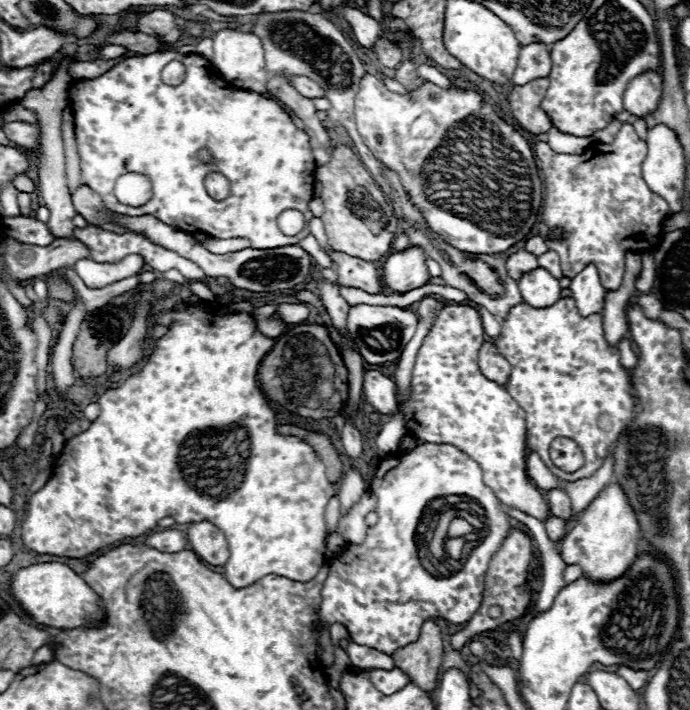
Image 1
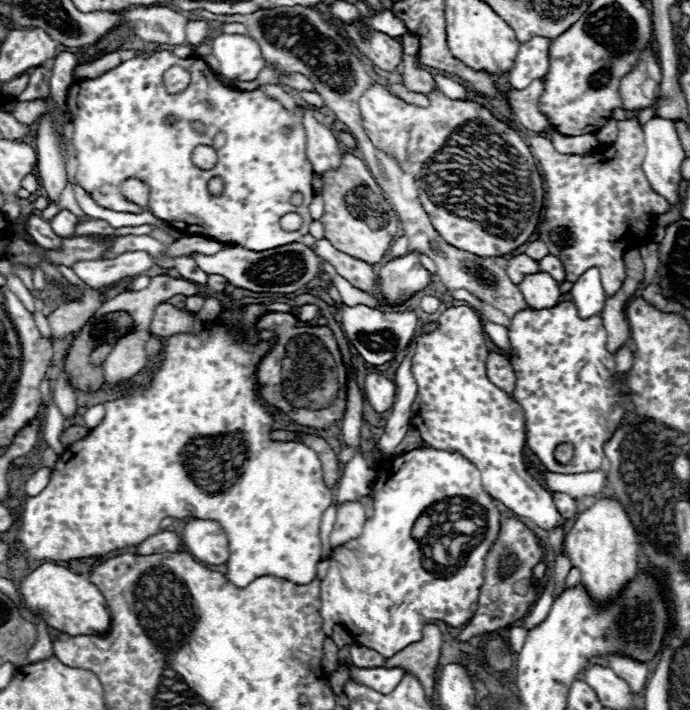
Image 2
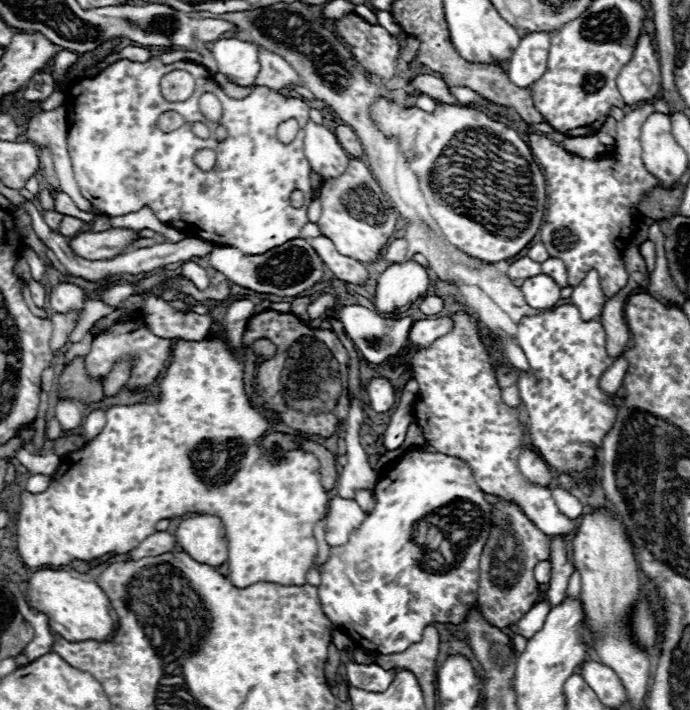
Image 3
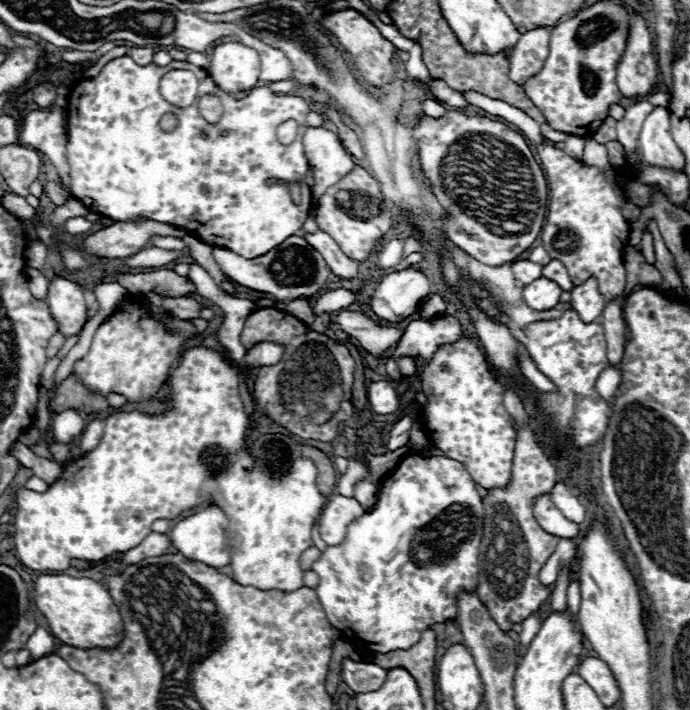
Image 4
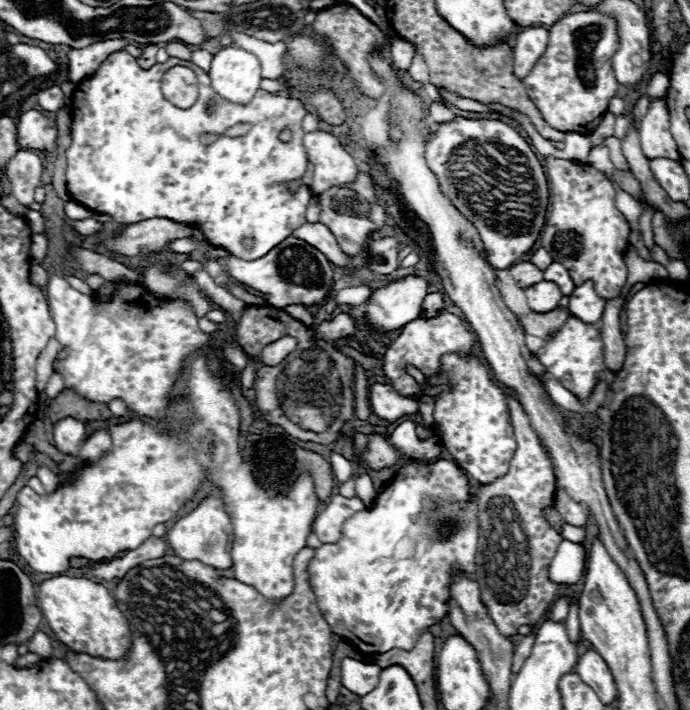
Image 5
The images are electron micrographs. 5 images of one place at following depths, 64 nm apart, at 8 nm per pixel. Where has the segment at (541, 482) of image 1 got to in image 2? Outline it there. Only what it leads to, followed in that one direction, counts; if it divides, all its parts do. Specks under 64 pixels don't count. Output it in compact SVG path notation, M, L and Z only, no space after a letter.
M540 466L540 476L542 476L542 484L548 490L566 492L576 502L580 502L582 498L600 494L604 490L604 486L606 486L606 472L604 470L594 470L594 472L586 472L586 474L566 476L566 474L552 474L550 470Z

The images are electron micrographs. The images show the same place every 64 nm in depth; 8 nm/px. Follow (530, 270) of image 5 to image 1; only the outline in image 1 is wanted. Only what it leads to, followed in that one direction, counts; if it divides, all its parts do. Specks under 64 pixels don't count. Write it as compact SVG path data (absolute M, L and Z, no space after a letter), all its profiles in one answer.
M518 250L518 252L510 254L508 260L506 260L506 272L514 280L520 280L524 272L530 272L534 268L538 268L536 256L530 254L530 252L526 252L526 250Z

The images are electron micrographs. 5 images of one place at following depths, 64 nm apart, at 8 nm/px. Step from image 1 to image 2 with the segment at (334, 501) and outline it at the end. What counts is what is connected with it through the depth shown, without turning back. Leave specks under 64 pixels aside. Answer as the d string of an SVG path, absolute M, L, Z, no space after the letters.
M332 502L330 504L330 508L326 508L326 512L324 512L324 516L322 516L322 524L320 524L320 538L322 538L322 558L328 558L330 556L330 542L328 542L328 538L330 538L330 532L332 532L332 528L334 528L334 520L336 520L336 502Z

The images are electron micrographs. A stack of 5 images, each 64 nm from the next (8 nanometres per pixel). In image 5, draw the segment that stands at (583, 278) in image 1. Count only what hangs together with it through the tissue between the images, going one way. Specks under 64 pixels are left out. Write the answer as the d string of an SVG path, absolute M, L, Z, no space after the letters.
M588 280L588 282L574 288L574 292L570 294L568 310L574 316L578 316L582 322L594 324L594 322L600 320L600 316L604 312L604 306L606 306L606 300L596 294L594 282Z

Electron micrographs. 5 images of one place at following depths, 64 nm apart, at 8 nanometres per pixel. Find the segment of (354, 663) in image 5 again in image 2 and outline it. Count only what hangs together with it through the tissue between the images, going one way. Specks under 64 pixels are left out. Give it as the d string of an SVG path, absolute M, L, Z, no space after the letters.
M350 666L350 678L362 682L378 692L392 692L404 678L402 668L356 668Z

